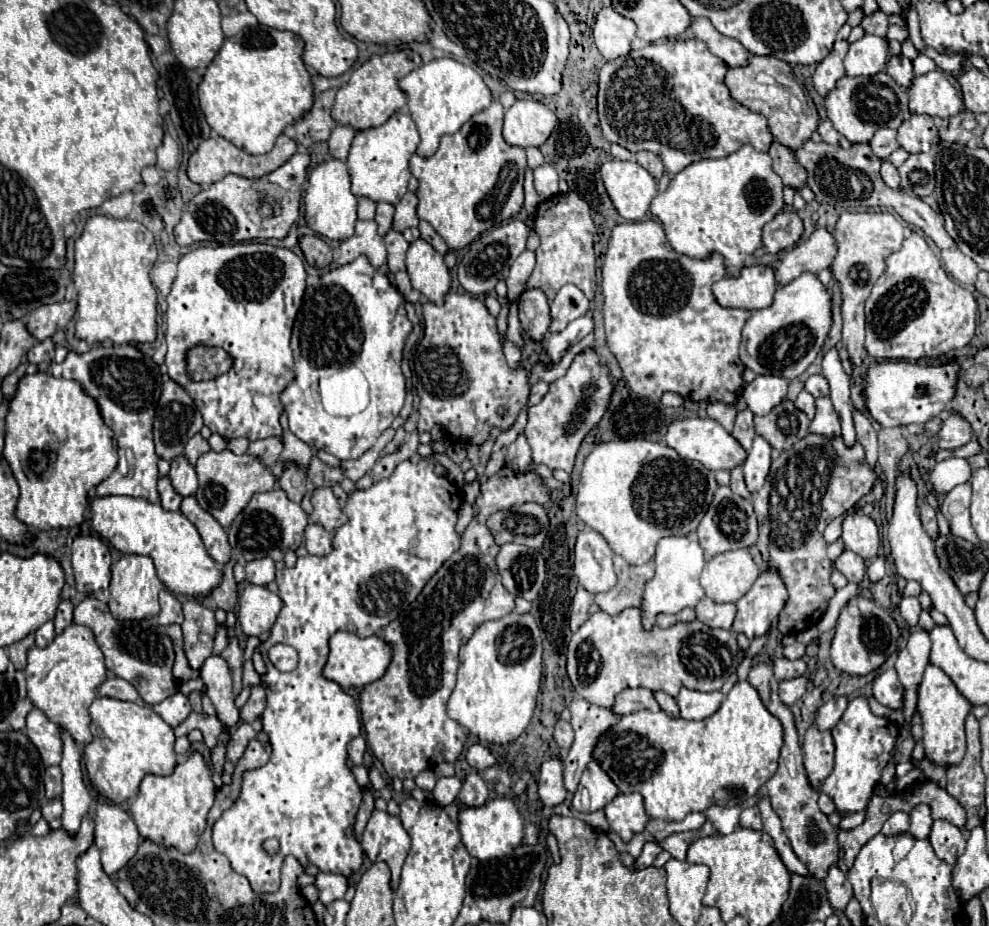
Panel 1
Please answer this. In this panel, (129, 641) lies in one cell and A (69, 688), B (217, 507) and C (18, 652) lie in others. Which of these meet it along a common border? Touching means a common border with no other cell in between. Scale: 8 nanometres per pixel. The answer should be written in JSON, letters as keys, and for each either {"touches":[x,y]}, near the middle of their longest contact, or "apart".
{"A":{"touches":[96,643]},"B":"apart","C":"apart"}

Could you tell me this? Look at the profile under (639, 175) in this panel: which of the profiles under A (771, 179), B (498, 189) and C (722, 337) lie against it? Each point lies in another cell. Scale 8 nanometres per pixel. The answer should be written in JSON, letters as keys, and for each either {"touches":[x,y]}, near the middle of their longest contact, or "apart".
{"A":{"touches":[650,202]},"B":"apart","C":{"touches":[636,221]}}

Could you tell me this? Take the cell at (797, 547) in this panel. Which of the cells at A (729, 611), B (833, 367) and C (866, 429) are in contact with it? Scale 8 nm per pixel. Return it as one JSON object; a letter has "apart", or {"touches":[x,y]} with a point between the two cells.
{"A":"apart","B":{"touches":[845,441]},"C":{"touches":[864,454]}}

